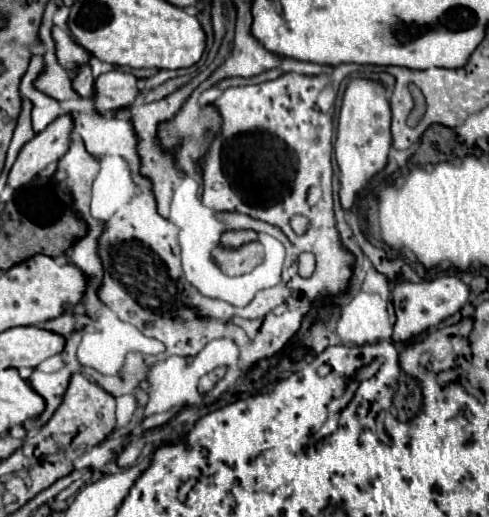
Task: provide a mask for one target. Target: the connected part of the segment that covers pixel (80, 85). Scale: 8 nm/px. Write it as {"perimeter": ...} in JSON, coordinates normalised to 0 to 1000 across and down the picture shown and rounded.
{"perimeter":[[[168,128],[164,139],[160,139],[155,151],[151,151],[151,174],[155,174],[164,186],[172,186],[172,190],[192,193],[192,155],[196,155],[196,151],[192,151],[184,128]]]}

